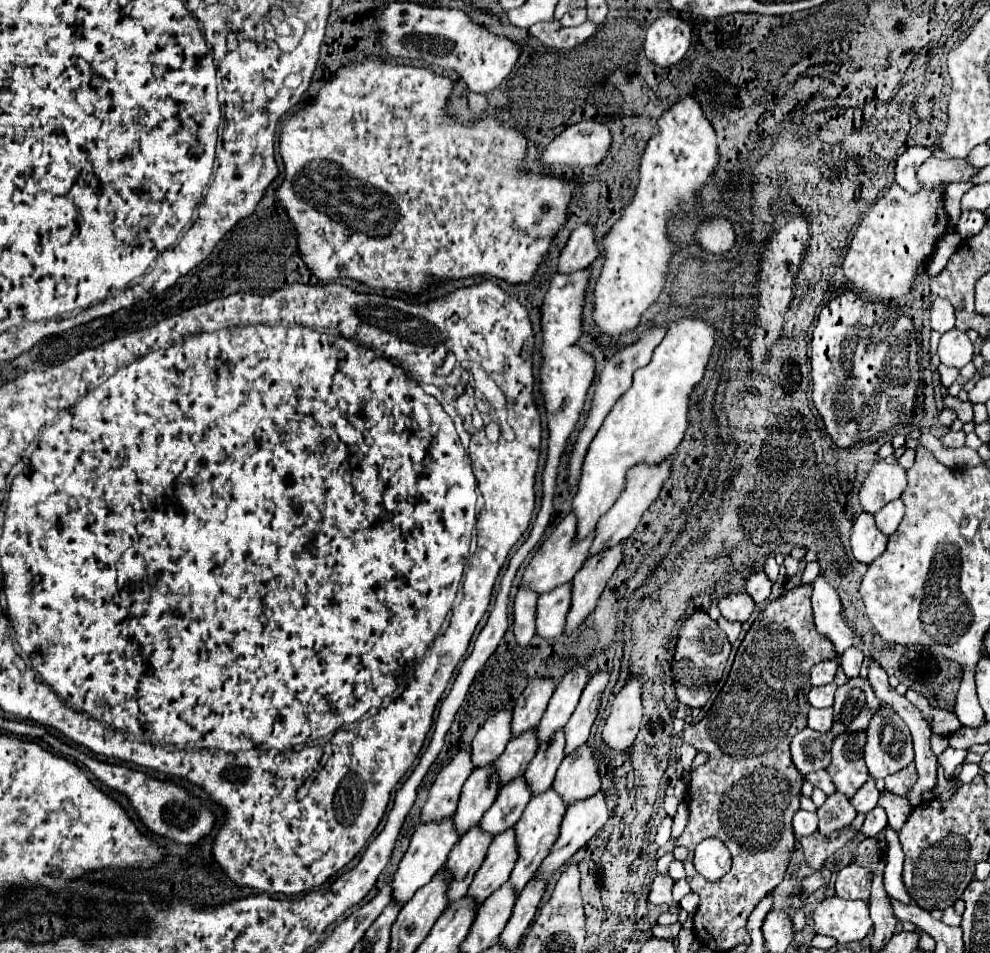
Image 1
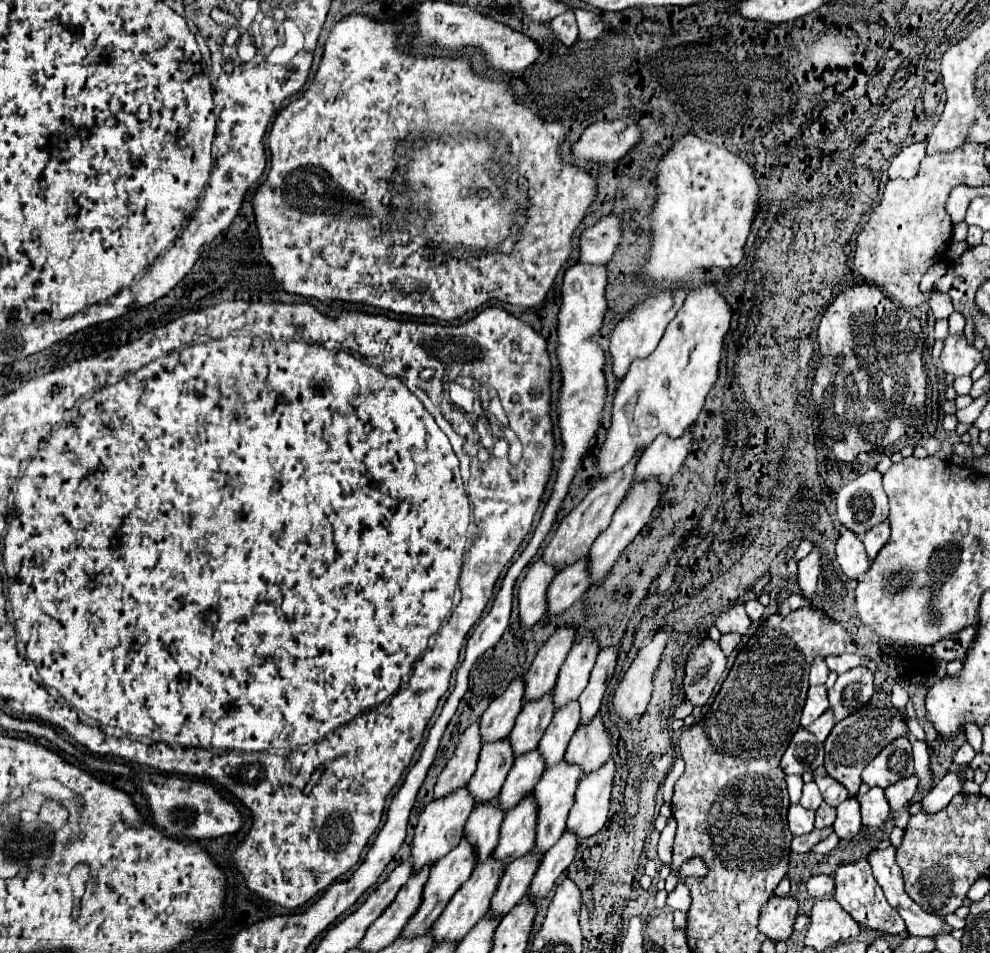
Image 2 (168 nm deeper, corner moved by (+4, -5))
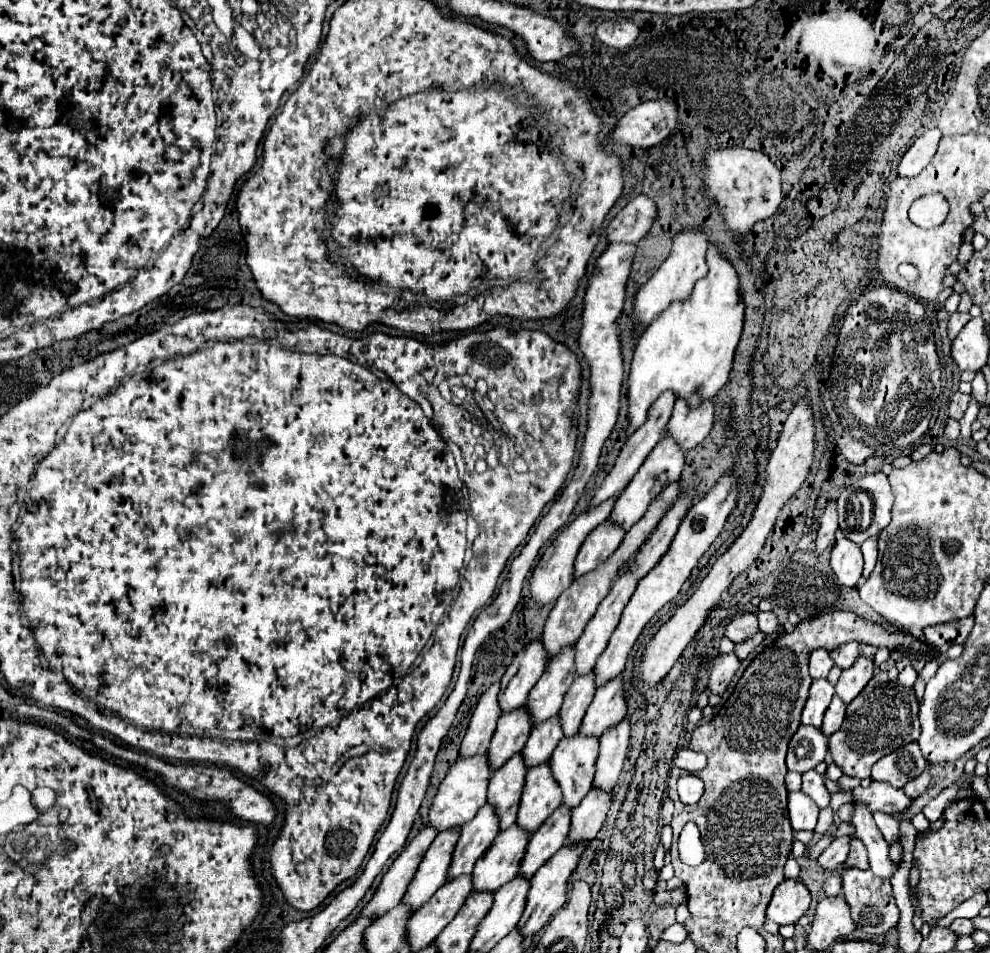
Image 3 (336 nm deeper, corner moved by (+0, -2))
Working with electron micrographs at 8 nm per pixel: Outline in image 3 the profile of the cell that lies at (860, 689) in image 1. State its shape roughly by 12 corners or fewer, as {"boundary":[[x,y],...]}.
{"boundary":[[859,656],[841,672],[835,694],[849,704],[873,676],[873,660]]}

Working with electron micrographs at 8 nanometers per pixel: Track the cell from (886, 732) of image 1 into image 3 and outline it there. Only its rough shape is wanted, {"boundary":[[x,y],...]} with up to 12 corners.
{"boundary":[[911,742],[875,762],[871,778],[903,788],[927,762]]}

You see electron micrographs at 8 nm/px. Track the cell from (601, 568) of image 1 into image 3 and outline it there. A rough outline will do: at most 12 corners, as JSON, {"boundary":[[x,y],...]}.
{"boundary":[[663,436],[607,522],[625,532],[679,480],[685,454]]}

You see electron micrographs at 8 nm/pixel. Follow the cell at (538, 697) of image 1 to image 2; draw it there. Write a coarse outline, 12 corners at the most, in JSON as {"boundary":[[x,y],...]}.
{"boundary":[[559,625],[525,675],[525,699],[549,693],[575,641]]}

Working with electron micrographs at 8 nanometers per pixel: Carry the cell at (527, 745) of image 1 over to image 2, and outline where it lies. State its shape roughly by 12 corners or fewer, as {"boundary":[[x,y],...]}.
{"boundary":[[547,693],[523,703],[509,735],[515,755],[537,747],[555,715]]}

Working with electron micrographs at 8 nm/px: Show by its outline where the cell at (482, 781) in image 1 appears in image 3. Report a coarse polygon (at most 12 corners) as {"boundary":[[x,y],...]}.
{"boundary":[[527,708],[499,718],[487,760],[497,772],[529,738]]}

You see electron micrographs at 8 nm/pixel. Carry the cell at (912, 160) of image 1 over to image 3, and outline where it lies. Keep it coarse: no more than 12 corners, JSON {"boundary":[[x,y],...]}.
{"boundary":[[939,128],[927,130],[901,158],[899,176],[917,176],[935,156]]}

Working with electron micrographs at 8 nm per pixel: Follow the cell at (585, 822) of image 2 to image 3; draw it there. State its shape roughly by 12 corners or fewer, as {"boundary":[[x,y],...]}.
{"boundary":[[623,720],[601,738],[593,788],[611,794],[629,744]]}

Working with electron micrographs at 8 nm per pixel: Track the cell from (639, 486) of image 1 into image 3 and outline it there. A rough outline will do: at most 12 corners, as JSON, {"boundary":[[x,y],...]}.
{"boundary":[[677,400],[665,434],[683,452],[713,426],[713,400],[687,408]]}

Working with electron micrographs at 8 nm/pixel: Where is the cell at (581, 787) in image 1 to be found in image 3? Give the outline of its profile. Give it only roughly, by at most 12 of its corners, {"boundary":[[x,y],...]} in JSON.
{"boundary":[[621,676],[607,682],[583,718],[581,734],[601,738],[627,714]]}

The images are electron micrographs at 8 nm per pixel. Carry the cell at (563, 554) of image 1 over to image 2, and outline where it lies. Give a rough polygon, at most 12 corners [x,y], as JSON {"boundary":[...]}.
{"boundary":[[637,451],[559,523],[543,559],[563,569],[589,553],[627,495]]}

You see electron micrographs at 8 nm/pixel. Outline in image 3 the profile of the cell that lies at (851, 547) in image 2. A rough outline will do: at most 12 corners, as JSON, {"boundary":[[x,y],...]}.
{"boundary":[[847,538],[835,542],[831,568],[841,586],[857,586],[861,548]]}

